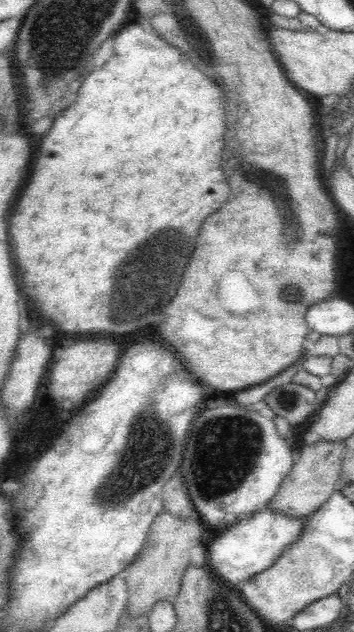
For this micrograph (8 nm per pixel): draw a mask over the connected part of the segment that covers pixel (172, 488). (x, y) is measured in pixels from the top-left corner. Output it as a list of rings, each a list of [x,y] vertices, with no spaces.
[[[175,474],[167,486],[163,488],[163,496],[165,496],[165,504],[163,504],[163,512],[173,514],[175,518],[187,520],[187,518],[195,518],[197,510],[195,504],[189,496],[189,492],[185,490],[185,482],[181,474]]]

